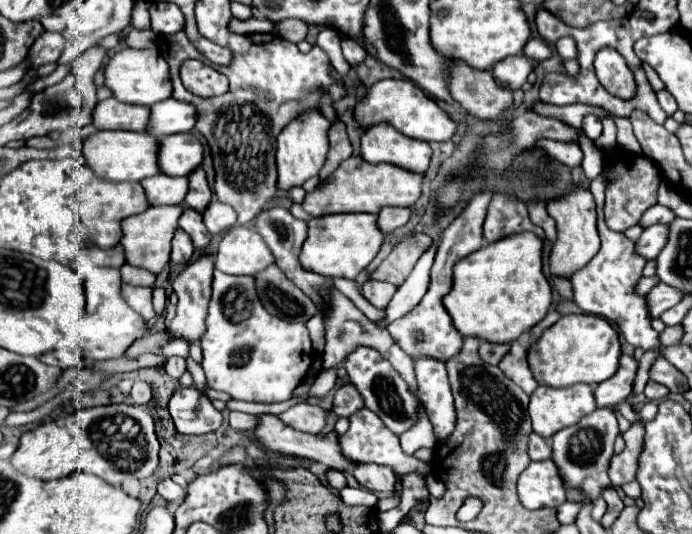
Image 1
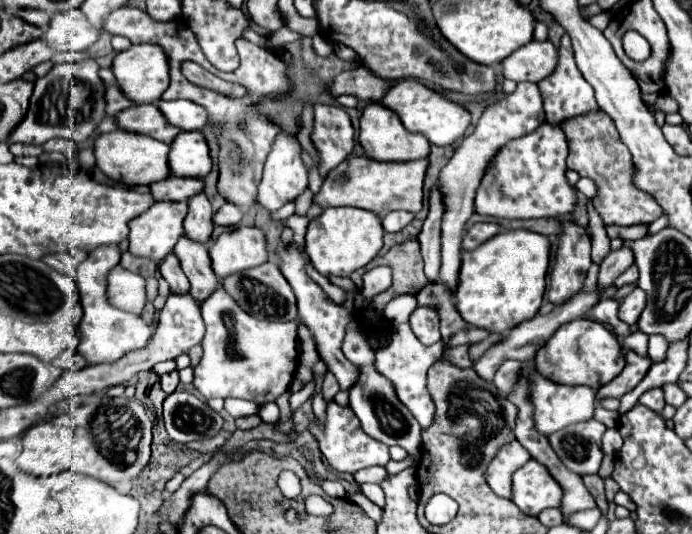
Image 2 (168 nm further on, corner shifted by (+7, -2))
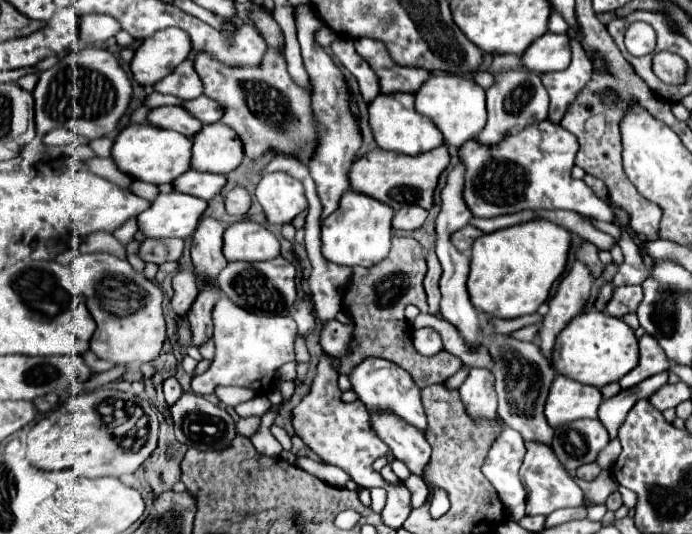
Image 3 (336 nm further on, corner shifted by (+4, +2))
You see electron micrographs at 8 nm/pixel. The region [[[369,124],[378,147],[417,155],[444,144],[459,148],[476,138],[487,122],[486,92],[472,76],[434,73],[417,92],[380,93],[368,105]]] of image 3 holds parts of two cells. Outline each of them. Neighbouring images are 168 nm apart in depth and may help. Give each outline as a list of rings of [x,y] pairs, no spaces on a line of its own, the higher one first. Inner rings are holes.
[[[450,72],[434,73],[415,93],[415,109],[433,120],[439,128],[444,143],[459,148],[468,140],[476,138],[487,122],[486,92],[472,76],[455,75]]]
[[[380,93],[368,105],[369,124],[378,147],[386,151],[417,155],[444,145],[444,137],[433,120],[415,109],[415,93]]]

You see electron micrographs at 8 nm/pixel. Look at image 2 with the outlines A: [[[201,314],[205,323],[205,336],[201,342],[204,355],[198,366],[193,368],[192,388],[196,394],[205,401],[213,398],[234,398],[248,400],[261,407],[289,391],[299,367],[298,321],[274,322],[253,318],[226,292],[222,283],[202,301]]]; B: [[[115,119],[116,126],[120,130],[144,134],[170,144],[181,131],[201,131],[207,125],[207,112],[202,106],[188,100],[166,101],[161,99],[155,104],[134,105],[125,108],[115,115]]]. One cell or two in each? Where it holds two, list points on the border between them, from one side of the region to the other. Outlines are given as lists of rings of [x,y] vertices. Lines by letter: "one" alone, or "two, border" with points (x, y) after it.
A: one
B: two, border (155, 104), (165, 120), (181, 130)

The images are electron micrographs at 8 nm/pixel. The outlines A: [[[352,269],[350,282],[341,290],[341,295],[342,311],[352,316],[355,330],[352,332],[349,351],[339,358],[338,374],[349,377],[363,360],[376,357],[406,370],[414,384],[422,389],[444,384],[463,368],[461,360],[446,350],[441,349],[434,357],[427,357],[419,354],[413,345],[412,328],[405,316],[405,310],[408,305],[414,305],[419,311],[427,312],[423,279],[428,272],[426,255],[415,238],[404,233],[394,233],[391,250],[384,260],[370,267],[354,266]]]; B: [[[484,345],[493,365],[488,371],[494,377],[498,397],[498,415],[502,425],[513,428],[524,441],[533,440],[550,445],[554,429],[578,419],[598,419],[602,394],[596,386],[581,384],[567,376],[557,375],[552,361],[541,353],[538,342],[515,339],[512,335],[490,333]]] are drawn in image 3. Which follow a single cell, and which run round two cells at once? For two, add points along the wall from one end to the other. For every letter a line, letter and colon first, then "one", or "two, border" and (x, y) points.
A: one
B: two, border (558, 375), (550, 385), (543, 407), (546, 421), (553, 429)

